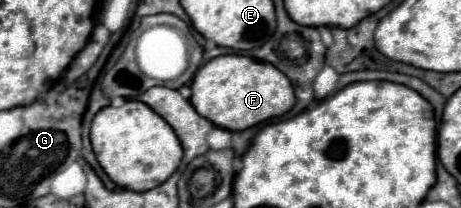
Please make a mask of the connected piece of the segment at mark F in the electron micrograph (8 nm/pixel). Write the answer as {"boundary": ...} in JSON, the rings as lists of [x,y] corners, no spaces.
{"boundary":[[[225,54],[199,68],[191,82],[191,104],[203,118],[219,128],[245,130],[289,112],[295,104],[295,94],[289,78],[273,64],[249,56]]]}

